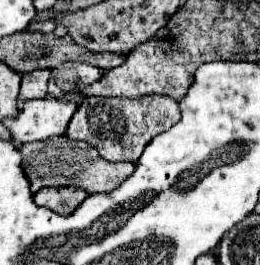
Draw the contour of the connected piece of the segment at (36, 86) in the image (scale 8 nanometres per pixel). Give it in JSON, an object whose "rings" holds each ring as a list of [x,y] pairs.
{"rings":[[[34,70],[22,76],[22,88],[20,88],[20,96],[18,96],[18,110],[22,110],[26,100],[32,98],[46,98],[48,96],[48,78],[50,78],[50,70]]]}

